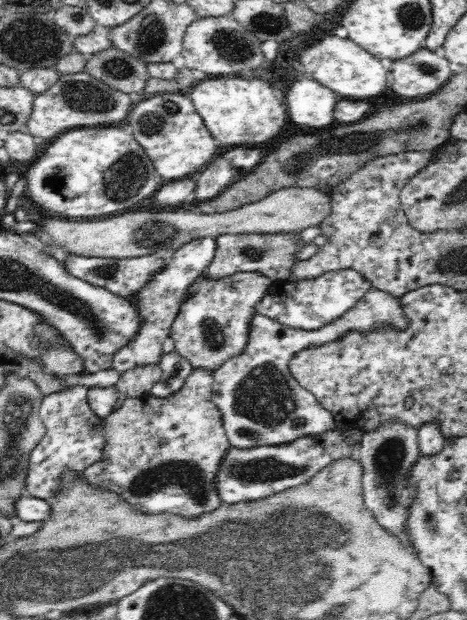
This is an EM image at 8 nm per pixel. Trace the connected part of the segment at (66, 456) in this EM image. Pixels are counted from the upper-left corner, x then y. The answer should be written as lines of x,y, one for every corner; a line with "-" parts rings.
86,385
68,386
63,390
45,395
39,409
46,433
30,452
27,459
25,491
27,495
43,500
51,499
61,490
61,477
68,470
82,475
86,468
95,464
105,450
103,419
89,406

